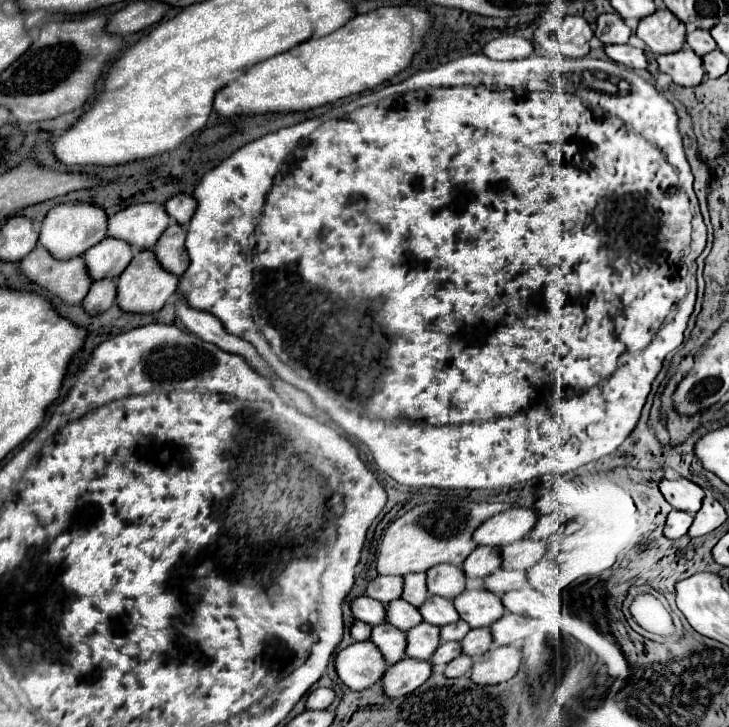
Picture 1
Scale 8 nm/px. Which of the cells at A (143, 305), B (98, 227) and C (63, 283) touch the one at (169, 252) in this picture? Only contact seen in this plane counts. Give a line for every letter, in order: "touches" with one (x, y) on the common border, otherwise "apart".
A: touches (162, 265)
B: apart
C: apart

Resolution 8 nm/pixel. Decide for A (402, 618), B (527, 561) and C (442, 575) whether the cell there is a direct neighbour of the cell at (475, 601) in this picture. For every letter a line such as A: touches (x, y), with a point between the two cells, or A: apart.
A: apart
B: apart
C: touches (460, 593)

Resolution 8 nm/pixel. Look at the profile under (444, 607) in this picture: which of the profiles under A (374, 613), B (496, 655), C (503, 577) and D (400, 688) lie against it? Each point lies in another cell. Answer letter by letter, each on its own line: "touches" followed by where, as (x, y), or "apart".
A: apart
B: apart
C: apart
D: apart

